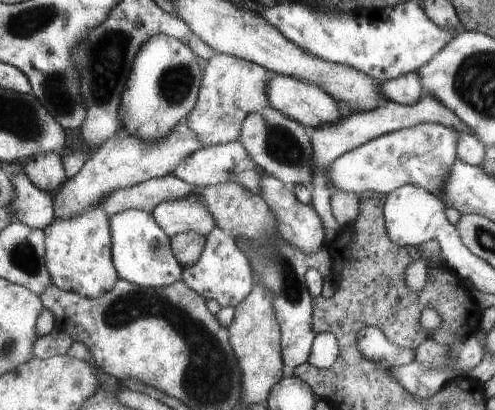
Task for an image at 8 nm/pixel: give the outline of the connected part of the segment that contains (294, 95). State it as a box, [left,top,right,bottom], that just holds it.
[268,73,346,128]

